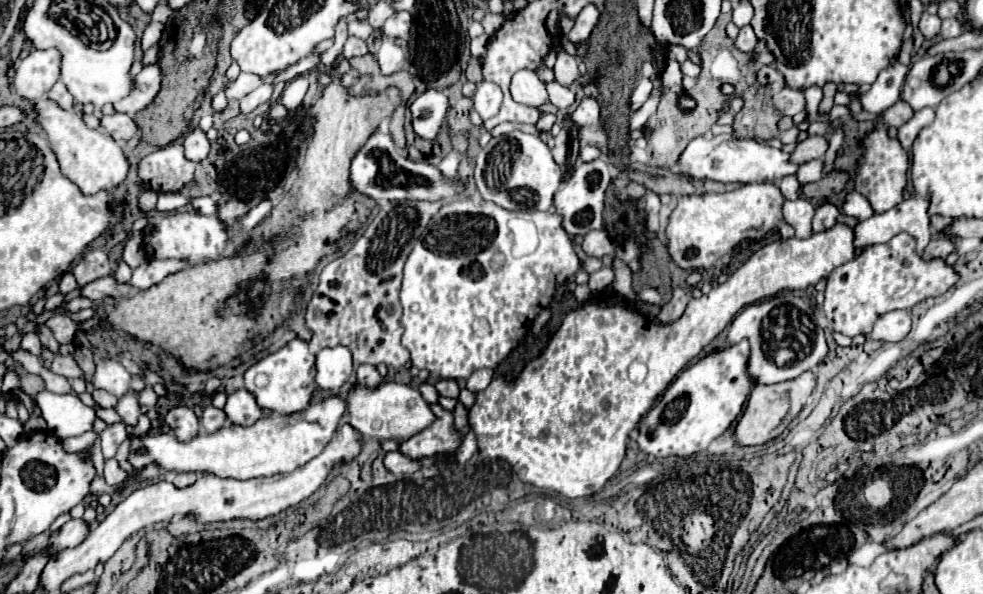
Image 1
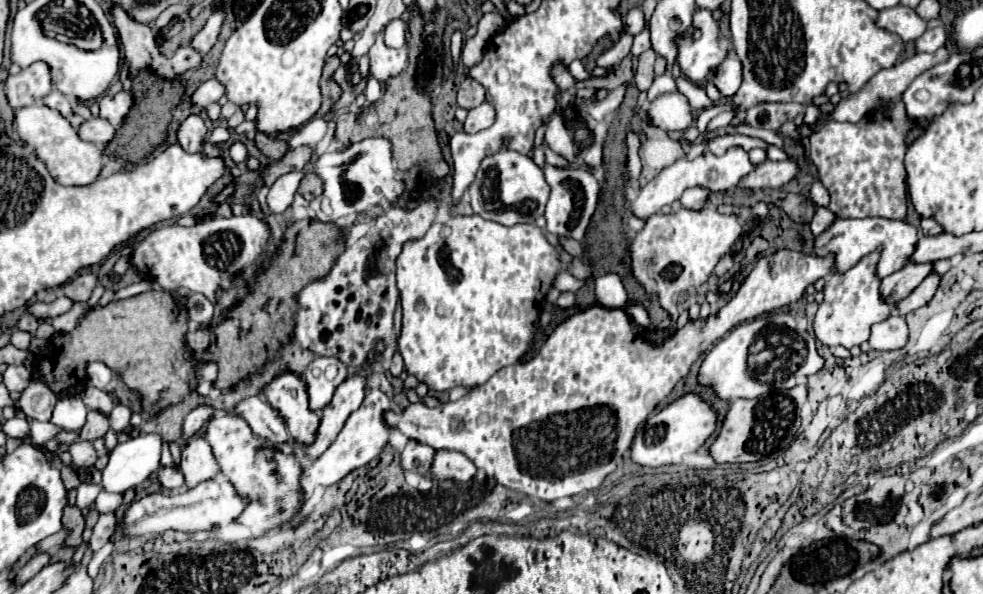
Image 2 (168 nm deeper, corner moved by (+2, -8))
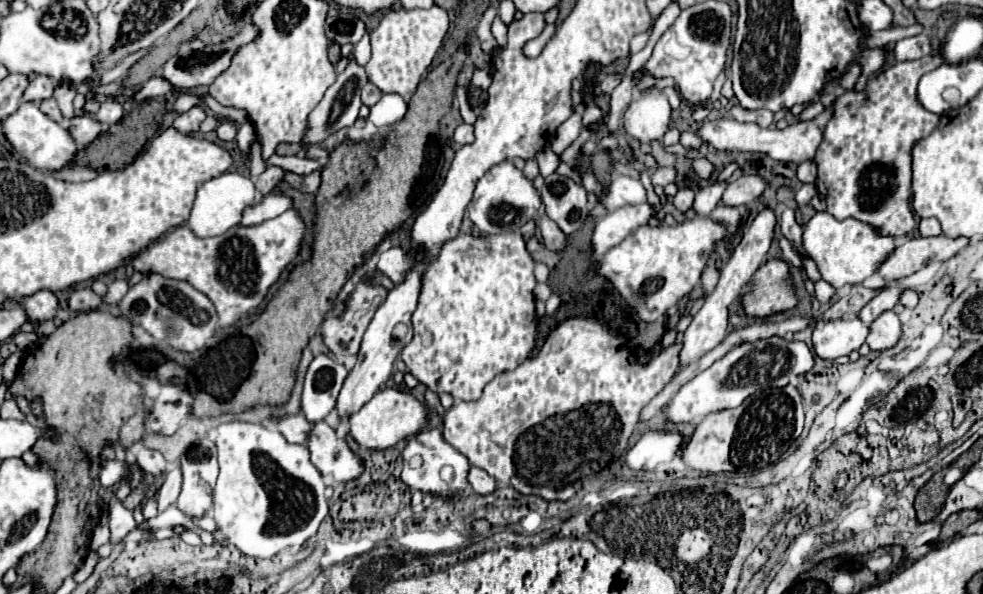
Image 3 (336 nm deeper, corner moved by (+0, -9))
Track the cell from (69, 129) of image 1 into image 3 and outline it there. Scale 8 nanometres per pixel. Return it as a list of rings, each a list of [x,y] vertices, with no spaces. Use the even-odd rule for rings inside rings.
[[[22,103],[16,113],[4,119],[2,125],[6,139],[14,145],[14,149],[20,151],[32,167],[38,167],[42,171],[62,171],[78,153],[78,147],[68,129],[58,125],[46,113],[42,113],[36,103]]]

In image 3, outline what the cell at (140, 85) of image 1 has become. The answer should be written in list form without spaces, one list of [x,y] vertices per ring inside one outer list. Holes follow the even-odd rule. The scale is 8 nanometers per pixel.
[[[114,101],[114,103],[102,103],[102,105],[100,105],[100,109],[98,109],[98,113],[96,113],[94,117],[96,117],[102,125],[110,127],[110,125],[118,123],[118,121],[122,119],[122,115],[124,115],[122,105]]]

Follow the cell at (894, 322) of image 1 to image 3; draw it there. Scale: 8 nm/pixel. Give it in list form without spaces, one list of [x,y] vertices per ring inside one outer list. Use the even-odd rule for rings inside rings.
[[[884,311],[872,325],[866,343],[872,351],[886,351],[892,349],[898,339],[902,337],[902,325],[894,311]]]

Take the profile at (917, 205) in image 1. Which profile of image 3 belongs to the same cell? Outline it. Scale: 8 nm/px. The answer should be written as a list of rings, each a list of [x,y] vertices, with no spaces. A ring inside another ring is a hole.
[[[826,211],[816,213],[804,225],[802,243],[808,255],[816,261],[822,279],[828,281],[834,289],[840,289],[844,285],[860,285],[866,277],[878,273],[878,267],[896,249],[896,239],[890,235],[882,235],[876,227],[862,223],[854,217],[838,221]]]

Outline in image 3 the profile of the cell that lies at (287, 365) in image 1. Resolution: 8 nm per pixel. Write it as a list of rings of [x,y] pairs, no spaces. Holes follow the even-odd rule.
[[[324,421],[314,423],[308,433],[306,447],[310,449],[312,463],[322,475],[334,477],[334,481],[350,481],[362,473],[362,463],[354,457],[348,443],[338,439],[334,429]]]

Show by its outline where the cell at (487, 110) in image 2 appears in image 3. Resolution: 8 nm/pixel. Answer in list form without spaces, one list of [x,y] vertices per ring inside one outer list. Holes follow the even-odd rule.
[[[462,123],[456,133],[454,133],[454,141],[458,145],[466,145],[466,143],[472,143],[474,141],[474,127],[468,125],[468,123]]]

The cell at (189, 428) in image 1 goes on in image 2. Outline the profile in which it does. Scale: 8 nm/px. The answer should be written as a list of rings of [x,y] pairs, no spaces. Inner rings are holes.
[[[194,436],[182,450],[180,472],[184,474],[186,488],[194,488],[204,480],[210,480],[218,472],[218,462],[212,458],[212,448],[204,436]]]

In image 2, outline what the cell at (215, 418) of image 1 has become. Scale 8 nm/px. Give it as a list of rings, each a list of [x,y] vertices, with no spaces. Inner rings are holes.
[[[214,414],[208,422],[206,440],[212,446],[216,462],[232,482],[236,494],[248,502],[236,524],[250,530],[250,538],[260,538],[280,528],[298,528],[304,522],[300,514],[300,462],[294,454],[284,454],[264,438],[256,438],[244,418],[236,414]]]

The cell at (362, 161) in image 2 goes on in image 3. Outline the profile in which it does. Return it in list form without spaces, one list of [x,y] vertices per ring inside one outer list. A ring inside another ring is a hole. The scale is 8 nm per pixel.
[[[272,155],[270,157],[270,165],[278,165],[282,169],[286,169],[286,171],[300,173],[300,175],[308,175],[308,173],[320,169],[318,161],[306,159],[306,157],[280,157],[280,155]]]

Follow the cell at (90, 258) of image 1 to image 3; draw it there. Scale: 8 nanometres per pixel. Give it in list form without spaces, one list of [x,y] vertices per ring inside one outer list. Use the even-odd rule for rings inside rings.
[[[86,285],[76,287],[76,289],[70,293],[70,297],[68,297],[68,307],[70,307],[72,311],[78,311],[78,313],[92,311],[92,309],[96,309],[96,307],[100,307],[100,305],[102,305],[102,297],[96,295],[96,293],[94,293],[90,287],[86,287]]]

